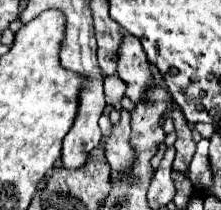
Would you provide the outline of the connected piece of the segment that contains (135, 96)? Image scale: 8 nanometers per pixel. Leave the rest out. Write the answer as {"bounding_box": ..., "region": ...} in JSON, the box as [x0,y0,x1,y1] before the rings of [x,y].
{"bounding_box":[117,32,153,102],"region":[[[123,32],[117,48],[117,76],[125,82],[125,96],[133,102],[139,102],[143,98],[143,90],[153,82],[149,60],[145,58],[141,42],[127,32]]]}

